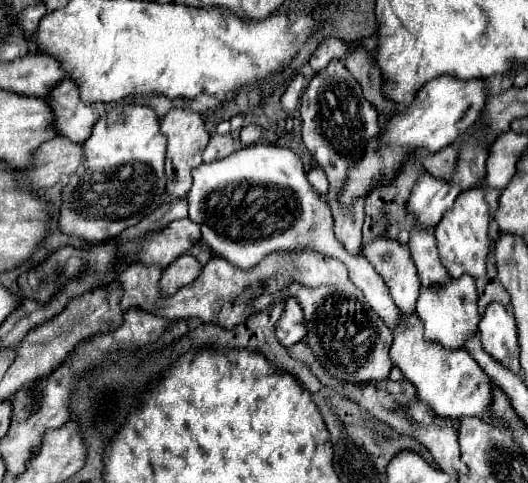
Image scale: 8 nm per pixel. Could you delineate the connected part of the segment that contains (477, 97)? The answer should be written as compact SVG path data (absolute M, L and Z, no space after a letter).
M456 77L432 79L428 85L424 85L424 89L420 89L412 105L408 105L388 121L384 133L368 145L368 151L364 153L362 161L348 171L348 179L340 195L342 203L348 205L356 197L362 197L366 191L390 181L412 149L426 147L430 153L436 153L442 147L456 143L466 131L470 131L476 125L484 105L486 105L484 79L476 81L460 81Z

